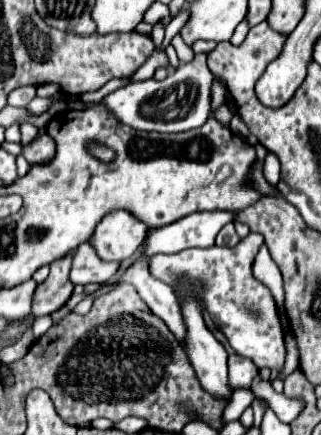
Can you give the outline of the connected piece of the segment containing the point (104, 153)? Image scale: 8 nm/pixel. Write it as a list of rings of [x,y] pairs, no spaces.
[[[92,142],[92,144],[88,146],[88,150],[90,150],[90,154],[92,154],[96,160],[100,160],[100,162],[112,162],[112,158],[114,158],[114,154],[112,154],[106,146],[102,146],[102,144],[98,144],[98,142]]]

